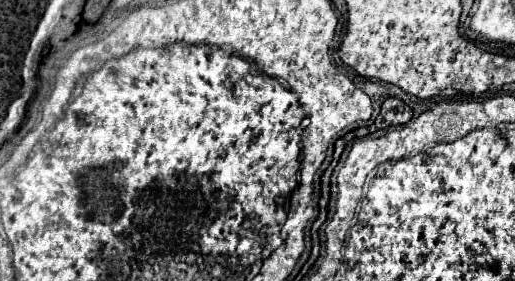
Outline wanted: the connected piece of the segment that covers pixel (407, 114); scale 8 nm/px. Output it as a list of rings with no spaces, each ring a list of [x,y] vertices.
[[[387,98],[381,106],[381,120],[385,126],[399,126],[399,124],[405,124],[409,122],[413,116],[411,108],[403,102],[403,100],[397,100],[397,98]]]

